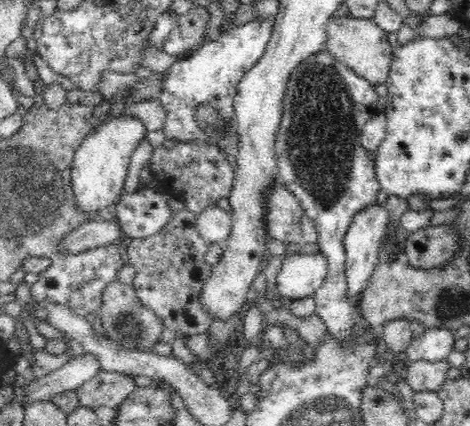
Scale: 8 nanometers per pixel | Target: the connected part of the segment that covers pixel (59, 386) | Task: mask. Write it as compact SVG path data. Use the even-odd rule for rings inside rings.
M87 353L73 357L73 360L69 360L69 363L63 364L61 369L55 370L55 372L51 372L51 374L47 374L39 379L35 378L35 380L25 388L27 403L23 408L35 401L49 401L49 398L57 394L76 391L77 388L80 388L85 382L94 378L99 372L100 363L93 354Z

